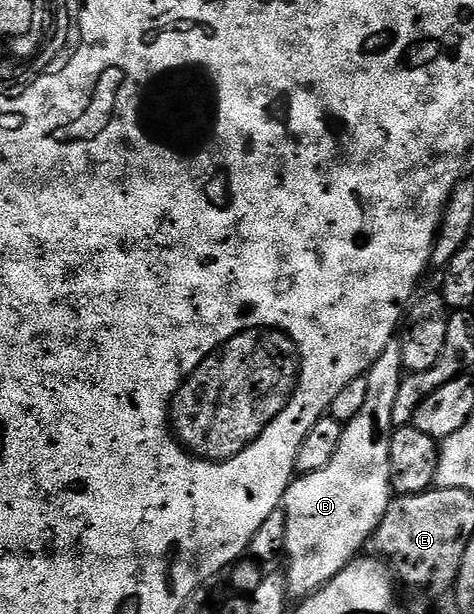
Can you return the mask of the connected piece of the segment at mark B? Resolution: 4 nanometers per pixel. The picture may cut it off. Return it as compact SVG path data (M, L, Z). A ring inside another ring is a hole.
M391 342L376 358L376 362L366 373L368 395L364 406L356 418L345 421L340 446L336 446L336 454L332 454L332 462L324 466L324 470L316 470L307 476L299 475L290 481L286 492L284 511L286 513L286 568L284 575L286 587L291 597L305 598L319 592L323 586L344 566L348 566L363 551L362 548L371 543L374 531L384 518L392 499L390 486L390 434L396 425L392 422L392 405L396 402L396 394L400 390L400 382L404 375L402 366L401 343Z

